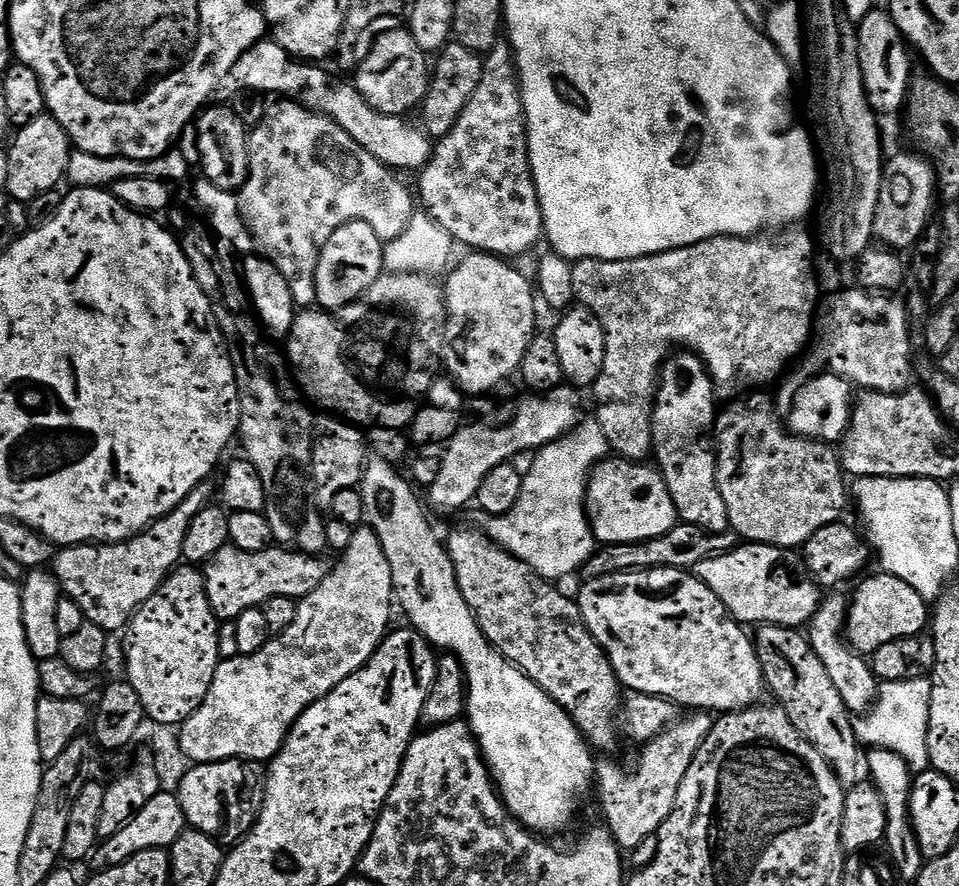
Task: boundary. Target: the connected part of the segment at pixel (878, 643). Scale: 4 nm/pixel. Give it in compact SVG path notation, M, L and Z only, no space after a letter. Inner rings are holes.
M879 574L873 580L865 579L856 601L846 614L846 640L853 652L864 658L882 650L884 646L895 640L911 640L919 637L920 632L929 627L930 604L914 590L914 586L906 586L898 578L887 574ZM868 580L868 581L867 581ZM865 583L865 584L864 584ZM864 584L864 585L863 585Z

